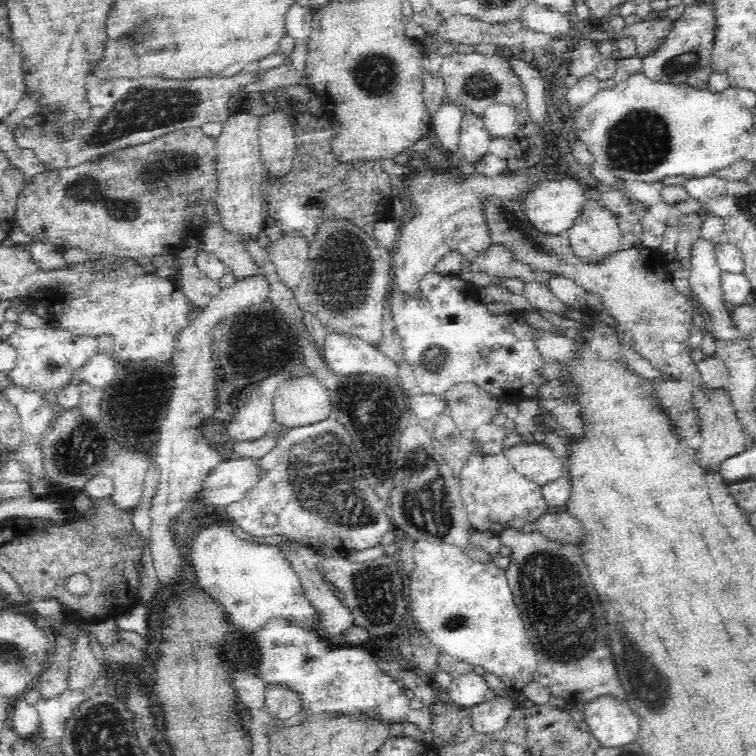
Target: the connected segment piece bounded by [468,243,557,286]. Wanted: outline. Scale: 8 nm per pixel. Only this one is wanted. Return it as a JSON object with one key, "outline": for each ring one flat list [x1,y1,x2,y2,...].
{"outline":[[493,243,481,250,477,257,468,264,470,273,484,272,502,278,519,278,528,282,536,282,548,286,556,272,534,270,514,256,514,252,504,245]]}

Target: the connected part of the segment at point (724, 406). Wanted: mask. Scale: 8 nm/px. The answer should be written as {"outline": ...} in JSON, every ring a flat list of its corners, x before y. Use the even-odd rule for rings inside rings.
{"outline":[[726,389,708,390,708,394,693,394,693,407,699,420,699,435,702,436,702,442,698,449,694,450,694,453,698,464,708,473,719,473,720,465,724,460,740,454,749,445,744,427,736,413,734,416,730,416,732,412,728,406,732,406,732,410,735,410,731,396]]}

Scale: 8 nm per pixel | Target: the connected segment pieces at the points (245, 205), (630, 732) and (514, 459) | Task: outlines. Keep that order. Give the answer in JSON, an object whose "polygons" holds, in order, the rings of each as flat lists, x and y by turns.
{"polygons":[[[235,109,234,114,223,123,223,130,214,137,215,139,215,187,220,216,219,224,226,232,244,242,244,234,248,234,250,240,258,241,260,232,265,230,264,221,267,214,265,202,261,197,261,172,263,162,261,157,261,144,259,143,258,124,260,117,244,114]],[[601,696,592,702,586,703,585,709,586,724,589,726,589,732,594,736,601,747,616,748,633,744,640,732,640,720,638,715,634,714,627,700,621,701,613,696]],[[520,442,505,450,504,454,517,472,542,487,555,482,558,478,566,477,564,470,566,458,543,443]]]}

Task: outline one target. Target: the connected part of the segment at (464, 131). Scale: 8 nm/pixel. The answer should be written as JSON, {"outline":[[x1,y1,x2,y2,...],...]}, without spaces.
{"outline":[[466,111,460,135,457,153,462,160,476,164,488,154,492,136,486,130,482,117]]}

